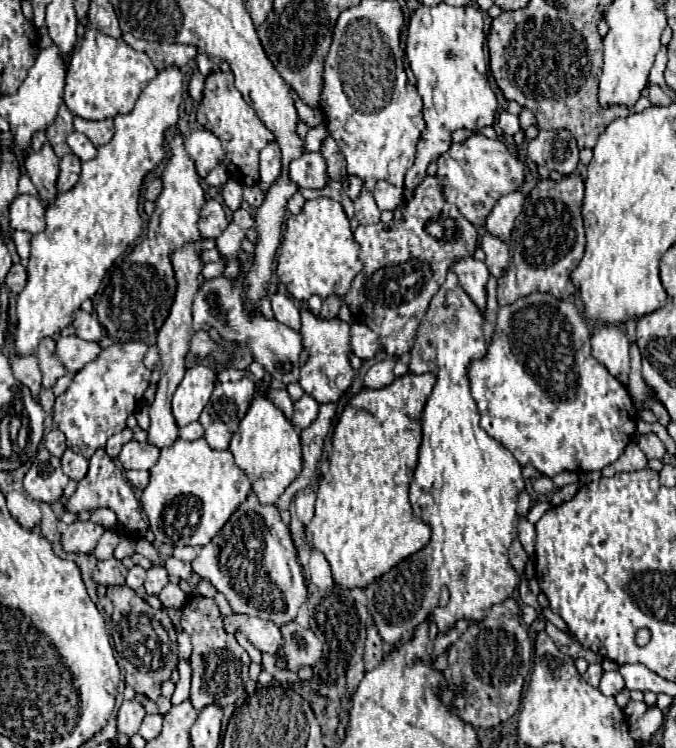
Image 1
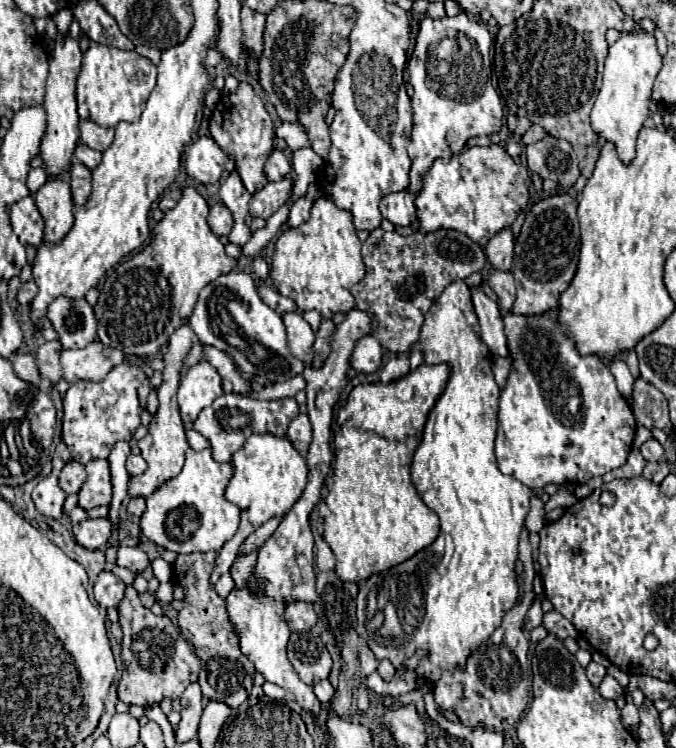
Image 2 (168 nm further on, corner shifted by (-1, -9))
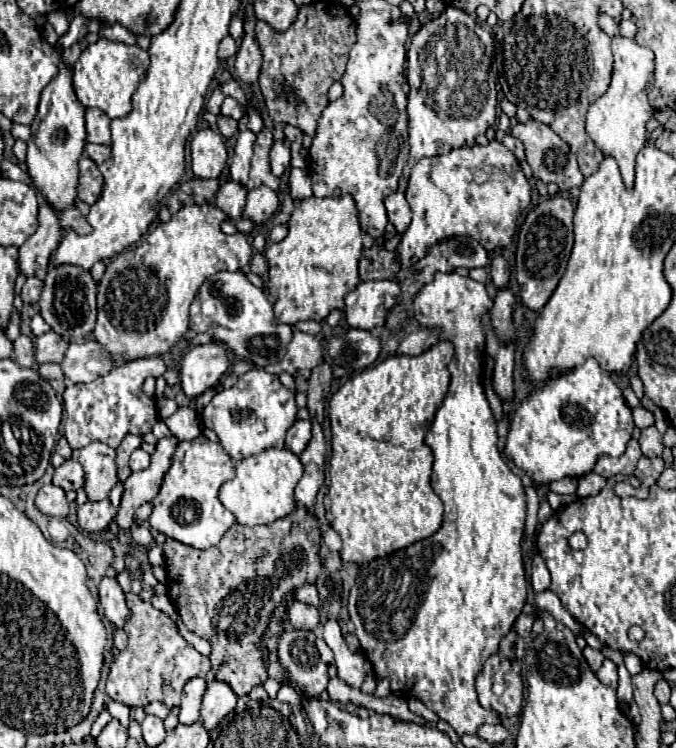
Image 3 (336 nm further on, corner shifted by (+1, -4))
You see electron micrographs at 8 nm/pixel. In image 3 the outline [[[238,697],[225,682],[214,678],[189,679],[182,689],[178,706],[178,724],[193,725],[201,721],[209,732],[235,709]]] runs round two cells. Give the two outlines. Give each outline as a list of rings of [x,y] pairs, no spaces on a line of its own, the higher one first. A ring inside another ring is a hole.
[[[201,677],[189,679],[182,689],[178,706],[178,724],[193,725],[200,721],[200,707],[208,680]]]
[[[214,678],[208,679],[200,707],[200,721],[206,731],[215,729],[217,725],[235,709],[238,697],[225,682],[218,682]]]

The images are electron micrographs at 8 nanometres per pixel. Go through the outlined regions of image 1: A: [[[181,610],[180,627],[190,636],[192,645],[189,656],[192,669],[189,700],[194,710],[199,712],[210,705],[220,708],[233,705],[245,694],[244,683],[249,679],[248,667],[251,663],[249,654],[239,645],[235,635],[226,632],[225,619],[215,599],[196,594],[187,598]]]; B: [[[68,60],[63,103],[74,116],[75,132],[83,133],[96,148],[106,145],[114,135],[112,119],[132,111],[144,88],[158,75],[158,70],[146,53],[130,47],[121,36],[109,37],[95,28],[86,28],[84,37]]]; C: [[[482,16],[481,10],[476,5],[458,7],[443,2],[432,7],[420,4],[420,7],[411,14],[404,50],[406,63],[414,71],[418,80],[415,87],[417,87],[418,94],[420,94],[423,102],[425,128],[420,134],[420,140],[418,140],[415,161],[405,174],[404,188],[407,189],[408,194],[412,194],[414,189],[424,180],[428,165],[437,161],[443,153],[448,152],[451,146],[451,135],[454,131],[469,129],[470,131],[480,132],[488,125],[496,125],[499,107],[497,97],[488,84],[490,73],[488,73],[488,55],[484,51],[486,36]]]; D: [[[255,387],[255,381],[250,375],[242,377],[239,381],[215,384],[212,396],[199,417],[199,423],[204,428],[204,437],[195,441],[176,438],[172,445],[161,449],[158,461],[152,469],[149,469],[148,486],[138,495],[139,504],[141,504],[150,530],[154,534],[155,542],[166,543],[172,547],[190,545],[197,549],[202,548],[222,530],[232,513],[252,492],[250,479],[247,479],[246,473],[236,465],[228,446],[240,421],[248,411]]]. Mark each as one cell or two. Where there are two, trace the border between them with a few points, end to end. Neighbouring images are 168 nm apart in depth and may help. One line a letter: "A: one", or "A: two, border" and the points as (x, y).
A: one
B: two, border (74, 116), (94, 120), (111, 119)
C: one
D: two, border (203, 438), (212, 448), (227, 450)

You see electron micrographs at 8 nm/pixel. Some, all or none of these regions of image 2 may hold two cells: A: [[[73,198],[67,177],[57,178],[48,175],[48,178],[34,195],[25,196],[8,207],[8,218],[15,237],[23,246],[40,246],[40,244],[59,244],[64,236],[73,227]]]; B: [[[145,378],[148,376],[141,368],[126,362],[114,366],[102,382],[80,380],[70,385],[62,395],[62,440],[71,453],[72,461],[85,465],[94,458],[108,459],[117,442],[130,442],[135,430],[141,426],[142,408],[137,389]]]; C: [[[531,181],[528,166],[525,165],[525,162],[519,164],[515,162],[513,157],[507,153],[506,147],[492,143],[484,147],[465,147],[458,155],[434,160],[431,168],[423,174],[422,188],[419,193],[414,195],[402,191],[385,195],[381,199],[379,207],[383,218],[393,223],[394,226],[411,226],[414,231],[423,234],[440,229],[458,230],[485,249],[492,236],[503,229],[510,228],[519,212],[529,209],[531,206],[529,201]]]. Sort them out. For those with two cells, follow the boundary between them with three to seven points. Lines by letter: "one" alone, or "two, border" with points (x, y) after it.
A: two, border (34, 195), (34, 203), (44, 224), (43, 242)
B: one
C: two, border (416, 195), (414, 198), (415, 218), (410, 225)

